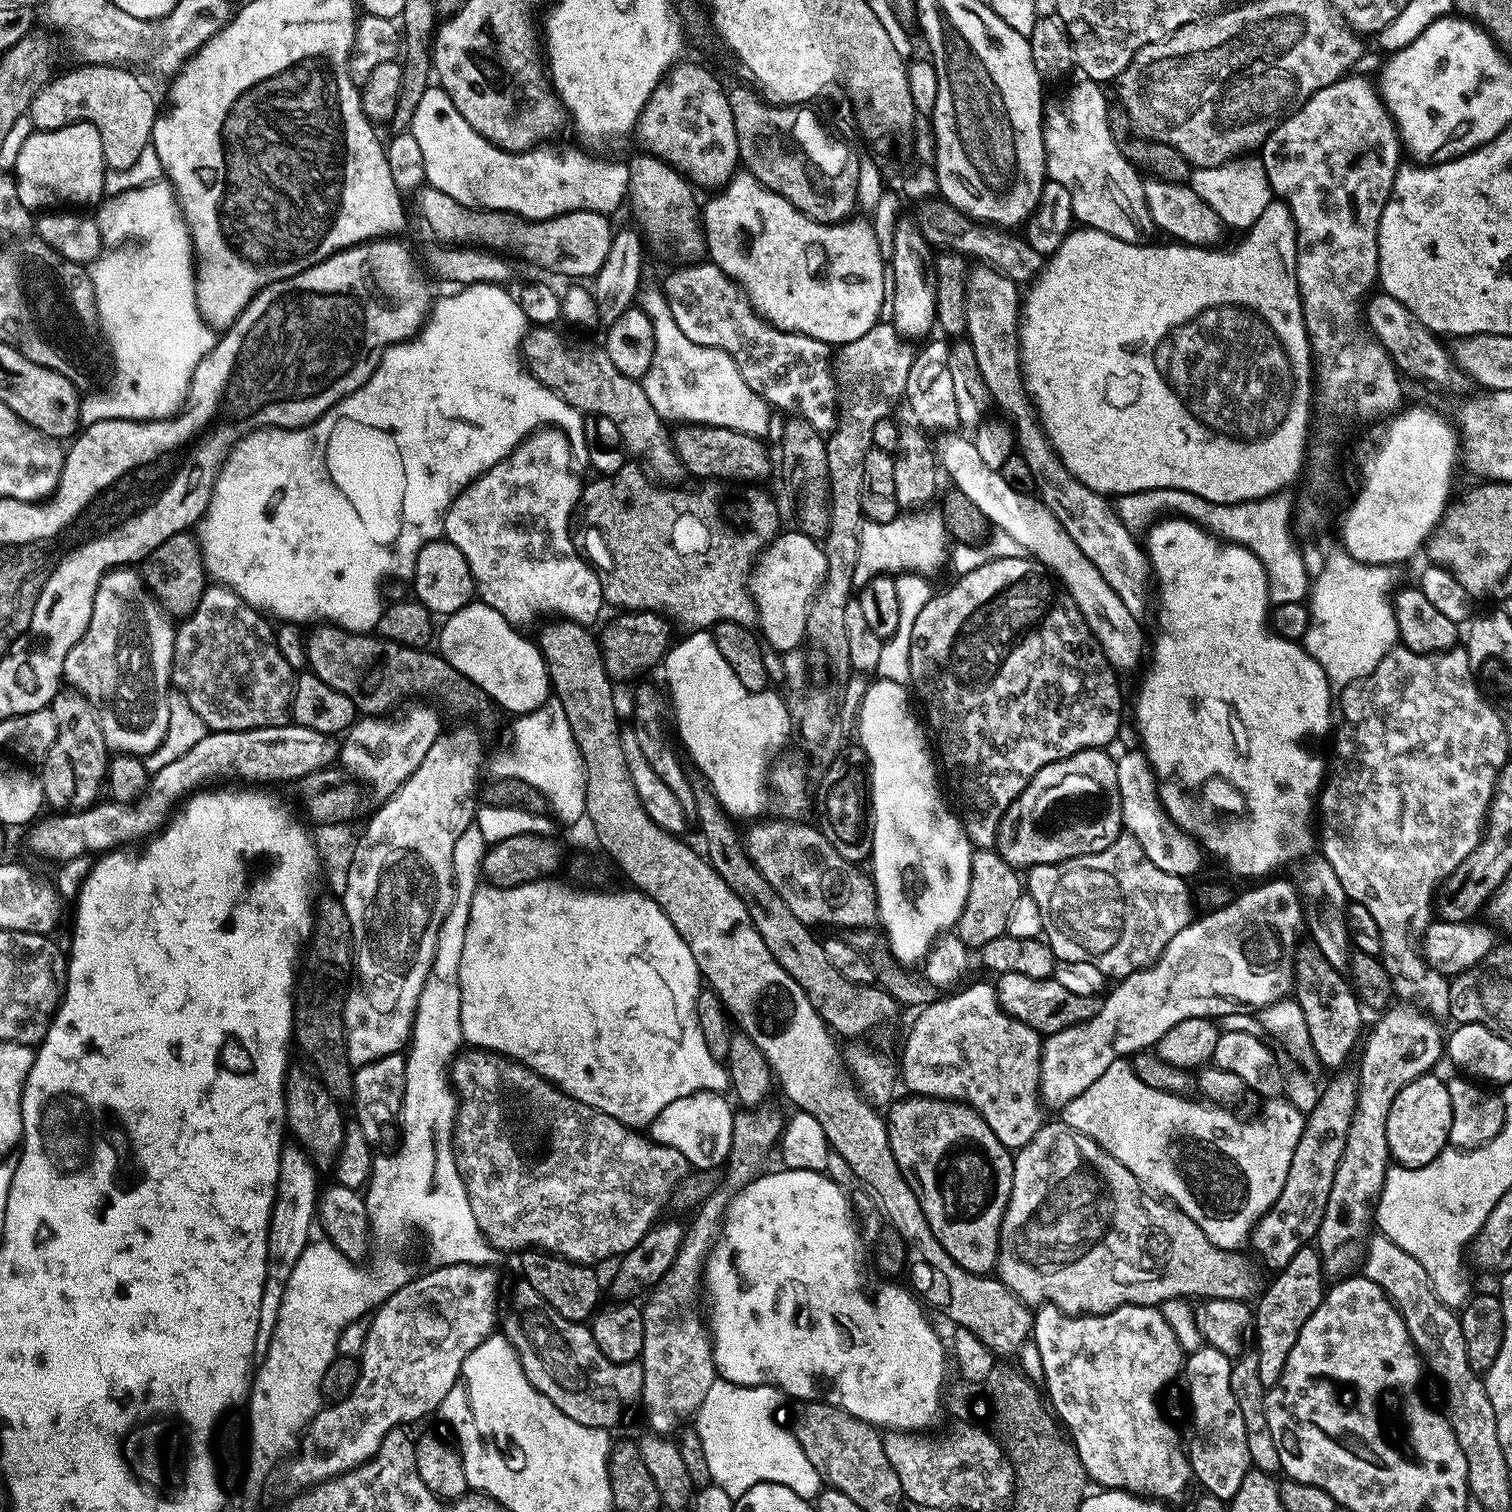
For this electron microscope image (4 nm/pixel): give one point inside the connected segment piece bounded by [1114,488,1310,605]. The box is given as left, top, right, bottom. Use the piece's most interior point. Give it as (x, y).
(1261, 525)

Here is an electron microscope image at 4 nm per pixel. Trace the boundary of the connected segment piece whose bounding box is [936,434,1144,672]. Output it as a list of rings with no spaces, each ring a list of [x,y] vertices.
[[[943,435],[939,444],[936,444],[941,469],[949,472],[954,482],[953,487],[969,498],[999,533],[1013,538],[1031,559],[1043,564],[1064,585],[1113,668],[1123,672],[1136,667],[1144,652],[1141,621],[1130,614],[1130,610],[1126,609],[1118,594],[1110,589],[1110,584],[1099,573],[1098,568],[1079,550],[1077,543],[1066,534],[1061,523],[1039,497],[1015,491],[1012,486],[1007,485],[999,469],[988,466],[980,457],[975,441],[960,435]]]

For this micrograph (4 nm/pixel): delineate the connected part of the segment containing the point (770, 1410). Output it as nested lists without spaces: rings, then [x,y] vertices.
[[[718,1378],[698,1405],[694,1430],[698,1438],[702,1438],[712,1483],[733,1498],[746,1494],[746,1490],[758,1483],[781,1484],[809,1502],[815,1501],[822,1492],[822,1477],[818,1470],[814,1470],[791,1431],[775,1420],[780,1400],[780,1389],[770,1384],[735,1384]]]

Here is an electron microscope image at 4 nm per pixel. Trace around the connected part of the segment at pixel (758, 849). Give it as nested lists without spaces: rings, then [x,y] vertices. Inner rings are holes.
[[[781,820],[782,822],[766,822],[764,824],[756,825],[745,837],[745,848],[748,851],[748,856],[758,866],[759,872],[763,875],[764,878],[776,890],[778,890],[779,896],[786,902],[787,906],[790,908],[790,912],[794,914],[796,918],[804,925],[811,928],[819,928],[818,926],[838,926],[840,928],[848,928],[847,930],[854,930],[858,927],[861,927],[864,923],[867,923],[867,918],[873,919],[875,917],[875,903],[876,903],[876,888],[873,885],[873,880],[871,875],[864,869],[861,868],[855,861],[846,860],[842,858],[834,846],[830,845],[829,840],[824,836],[823,832],[820,831],[817,827],[806,826],[804,822],[797,822],[794,820]]]

